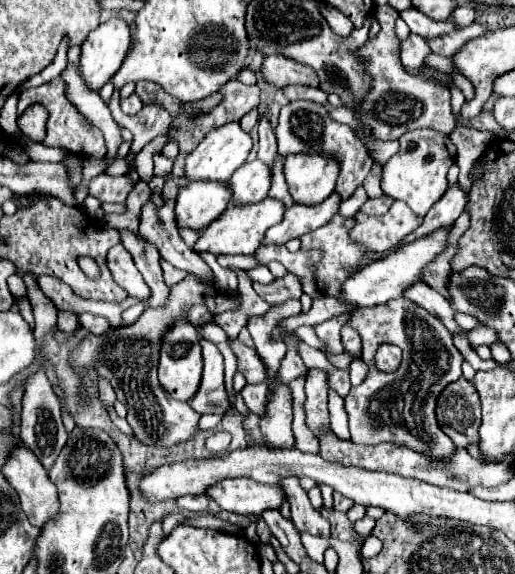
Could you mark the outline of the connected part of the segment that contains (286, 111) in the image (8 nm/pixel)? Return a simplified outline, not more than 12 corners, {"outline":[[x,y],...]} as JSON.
{"outline":[[317,102],[279,114],[281,156],[339,162],[335,192],[347,200],[373,160],[345,124]]}

